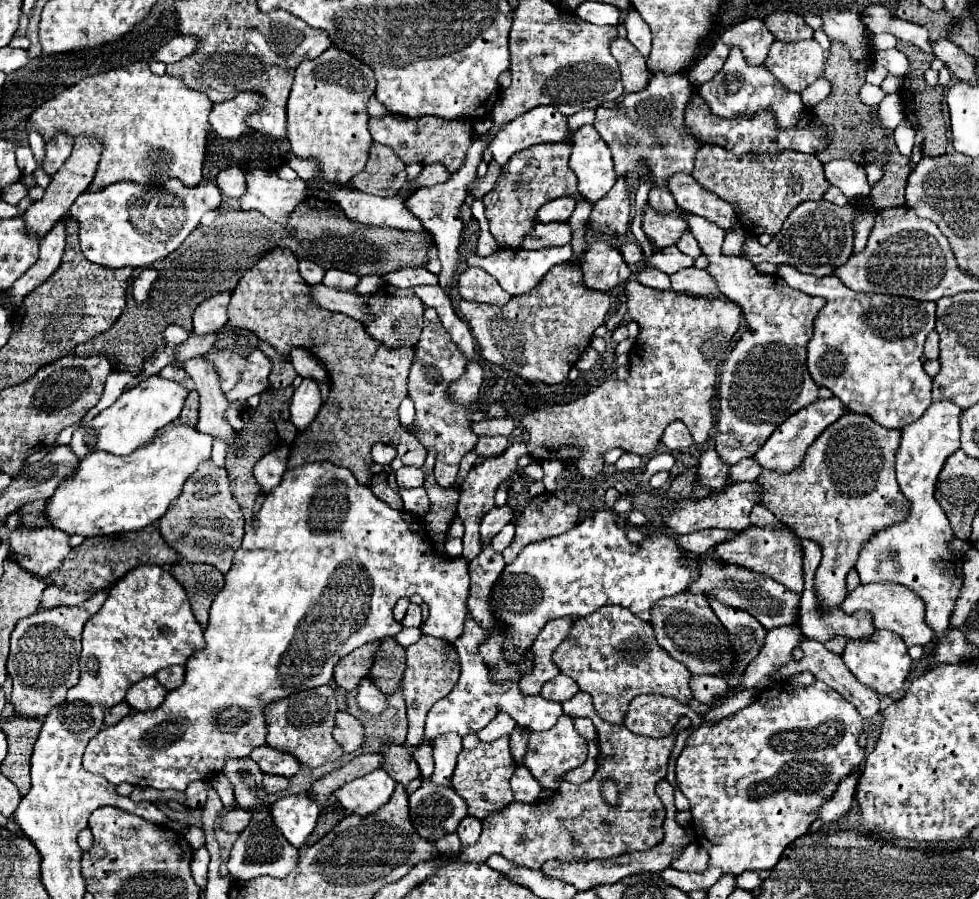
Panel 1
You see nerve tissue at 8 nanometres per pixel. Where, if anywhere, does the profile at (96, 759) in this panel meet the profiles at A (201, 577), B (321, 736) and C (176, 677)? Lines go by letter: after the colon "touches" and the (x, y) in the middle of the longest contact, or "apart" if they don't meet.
A: touches (213, 601)
B: touches (282, 698)
C: touches (183, 681)

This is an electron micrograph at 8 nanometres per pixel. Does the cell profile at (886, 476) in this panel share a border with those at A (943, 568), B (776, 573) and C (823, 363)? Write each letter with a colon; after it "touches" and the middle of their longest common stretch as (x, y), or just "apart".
A: touches (903, 496)
B: touches (794, 531)
C: touches (872, 419)

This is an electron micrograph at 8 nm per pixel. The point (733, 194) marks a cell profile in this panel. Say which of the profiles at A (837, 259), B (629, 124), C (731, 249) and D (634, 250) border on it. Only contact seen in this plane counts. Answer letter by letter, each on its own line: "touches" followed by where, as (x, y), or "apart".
A: touches (793, 209)
B: touches (694, 158)
C: touches (742, 230)
D: apart

